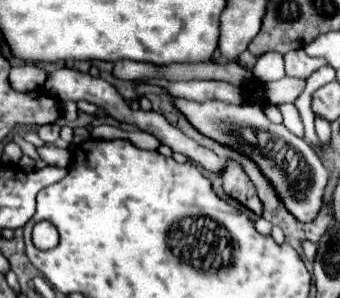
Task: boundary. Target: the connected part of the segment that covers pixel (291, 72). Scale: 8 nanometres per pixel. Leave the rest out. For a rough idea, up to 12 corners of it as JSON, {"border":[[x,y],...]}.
{"border":[[304,48],[284,54],[286,76],[308,78],[324,60],[306,56]]}

